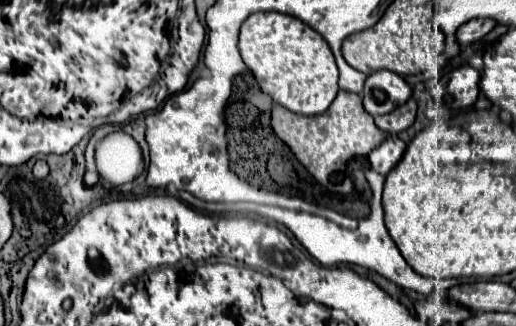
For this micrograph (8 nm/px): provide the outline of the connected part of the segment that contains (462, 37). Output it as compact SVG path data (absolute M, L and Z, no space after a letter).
M473 19L473 21L467 21L467 23L463 23L457 29L457 43L461 47L471 45L471 43L483 39L495 25L497 25L497 21L493 21L493 19Z

